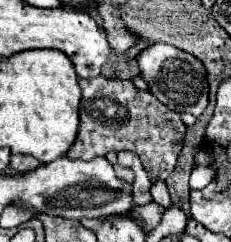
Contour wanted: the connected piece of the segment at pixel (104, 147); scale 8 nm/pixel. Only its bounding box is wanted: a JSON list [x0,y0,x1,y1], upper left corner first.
[66,78,186,182]

